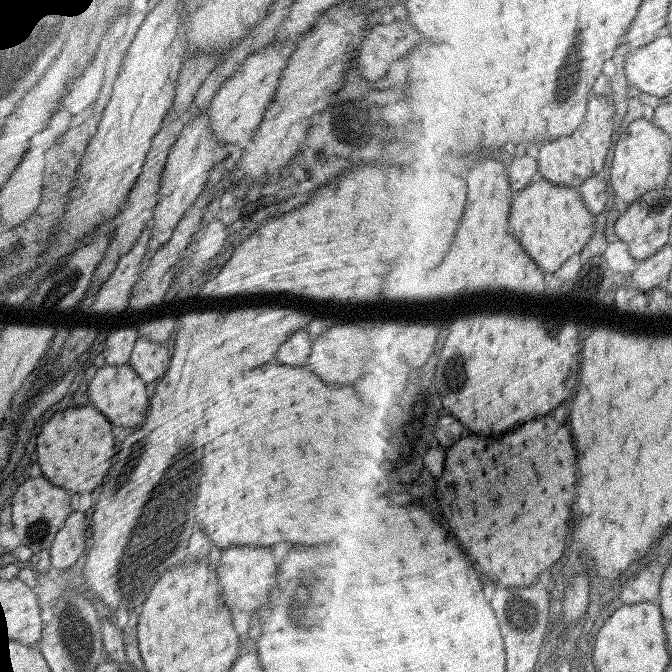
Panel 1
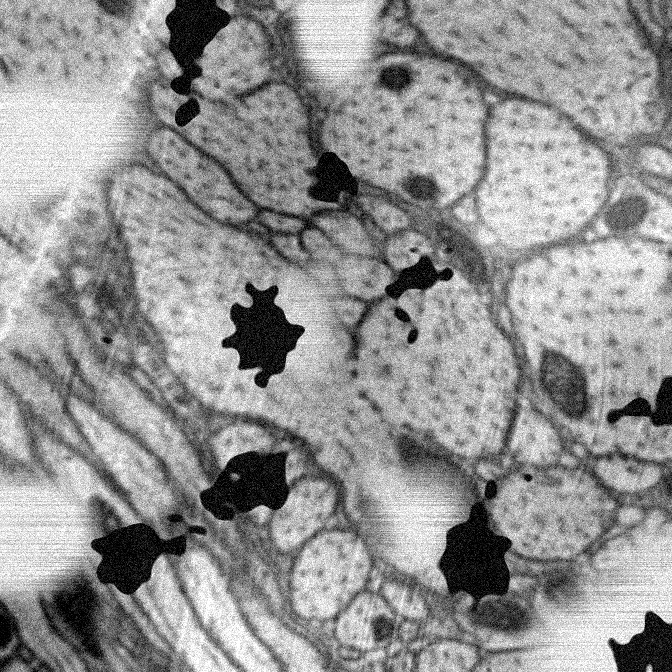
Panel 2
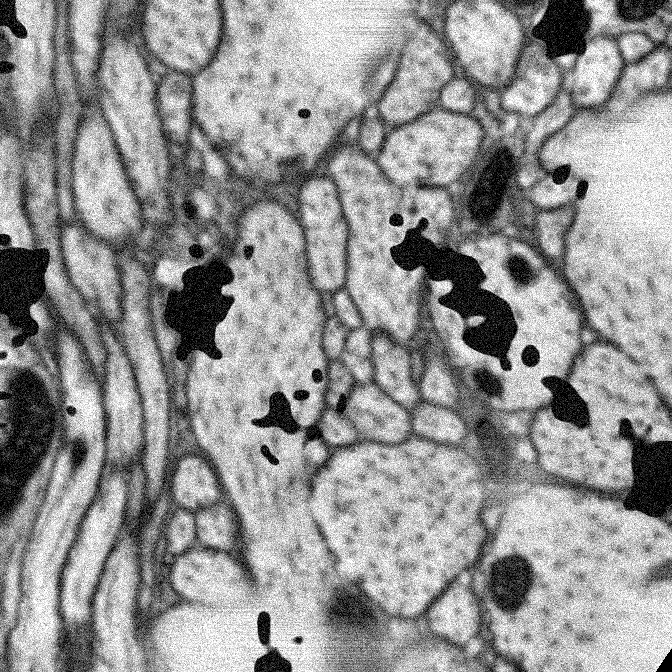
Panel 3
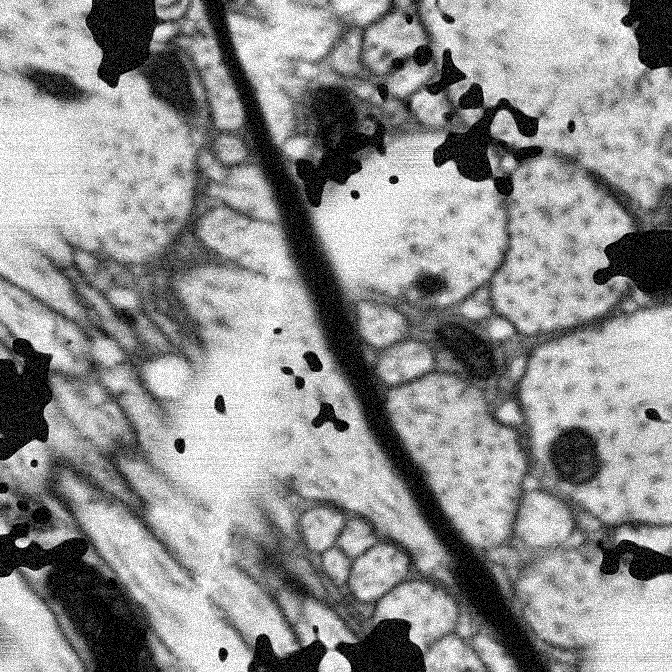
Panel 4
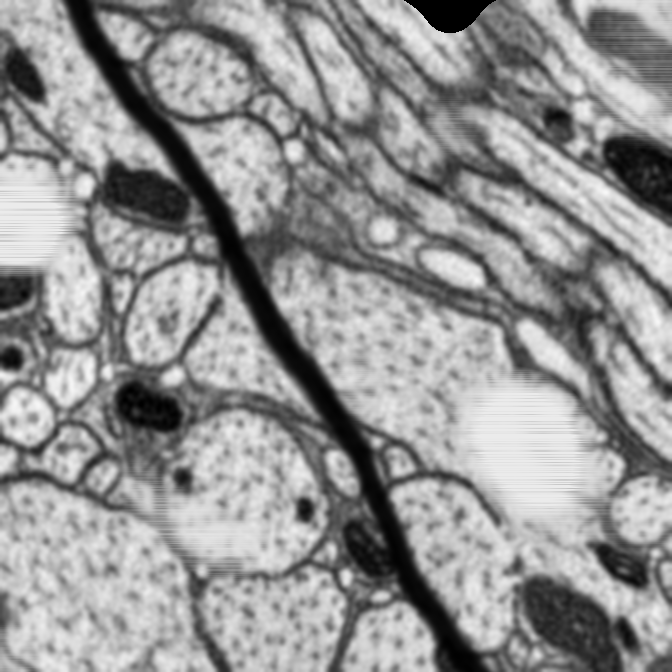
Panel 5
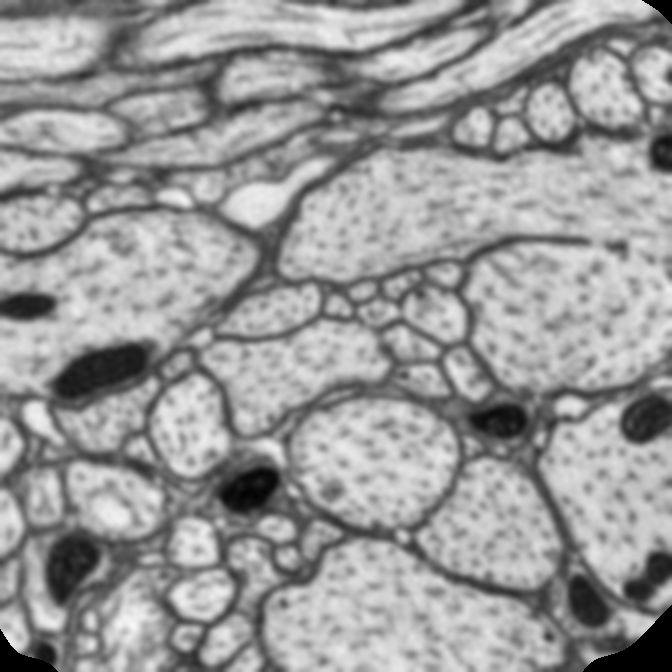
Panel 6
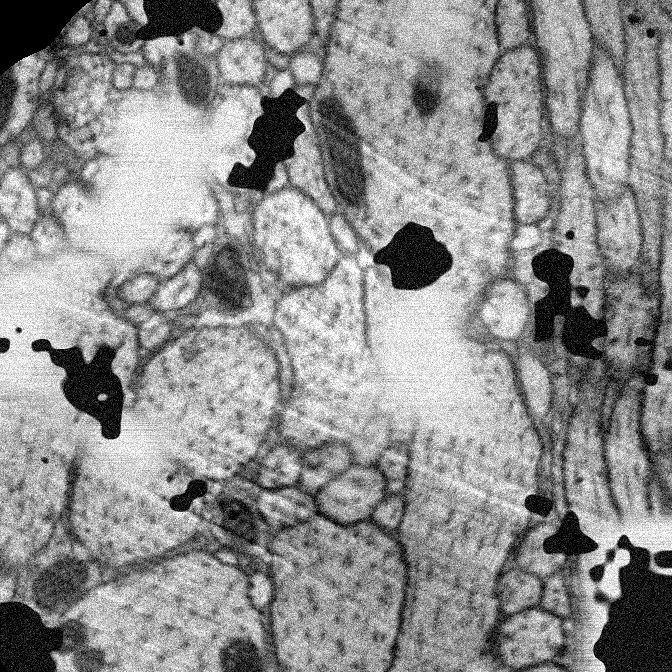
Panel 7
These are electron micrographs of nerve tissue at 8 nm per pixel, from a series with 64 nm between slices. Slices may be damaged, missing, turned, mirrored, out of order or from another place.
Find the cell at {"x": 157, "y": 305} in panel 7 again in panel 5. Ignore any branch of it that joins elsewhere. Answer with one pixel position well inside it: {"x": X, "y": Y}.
{"x": 93, "y": 418}

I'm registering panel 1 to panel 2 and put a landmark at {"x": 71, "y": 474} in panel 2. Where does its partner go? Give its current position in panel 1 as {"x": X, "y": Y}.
{"x": 94, "y": 247}

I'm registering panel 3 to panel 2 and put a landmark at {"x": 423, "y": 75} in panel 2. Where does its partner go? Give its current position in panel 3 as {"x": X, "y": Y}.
{"x": 541, "y": 285}

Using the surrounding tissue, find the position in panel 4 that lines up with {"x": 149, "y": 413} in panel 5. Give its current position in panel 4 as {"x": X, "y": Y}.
{"x": 347, "y": 126}

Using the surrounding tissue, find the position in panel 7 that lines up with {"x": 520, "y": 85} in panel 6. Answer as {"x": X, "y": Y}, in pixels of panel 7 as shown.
{"x": 572, "y": 604}

